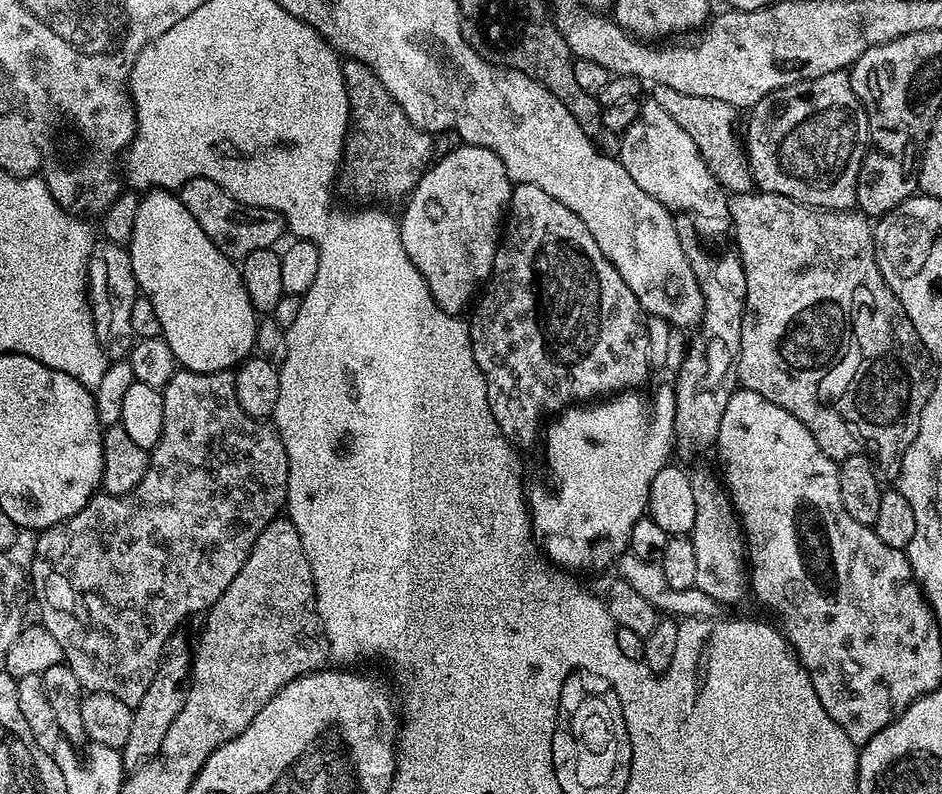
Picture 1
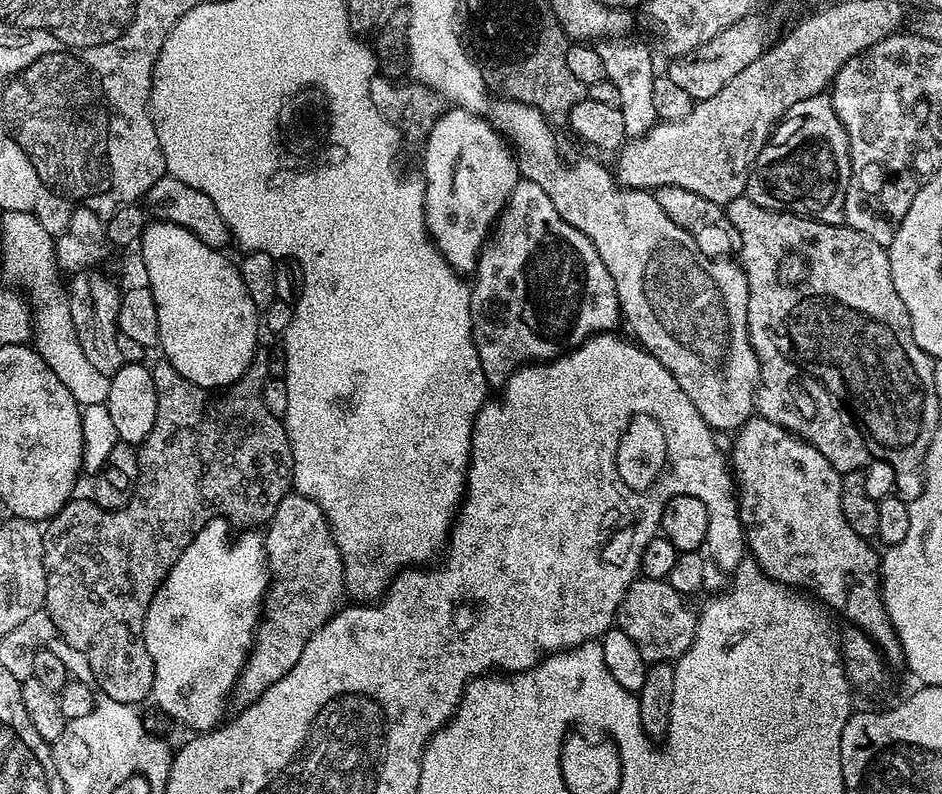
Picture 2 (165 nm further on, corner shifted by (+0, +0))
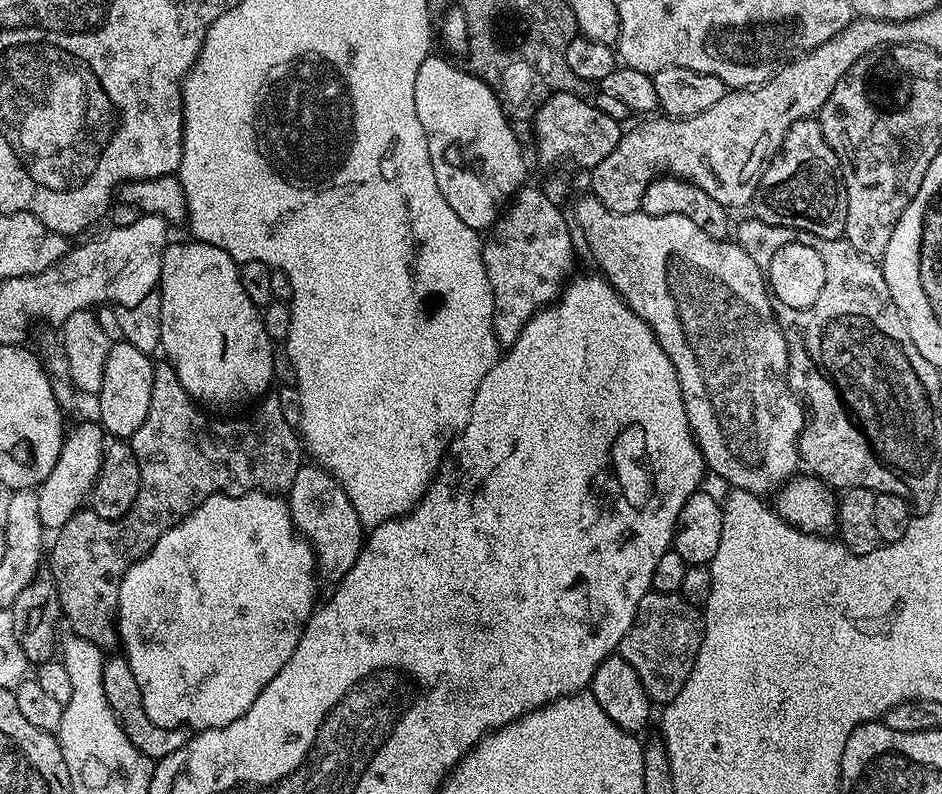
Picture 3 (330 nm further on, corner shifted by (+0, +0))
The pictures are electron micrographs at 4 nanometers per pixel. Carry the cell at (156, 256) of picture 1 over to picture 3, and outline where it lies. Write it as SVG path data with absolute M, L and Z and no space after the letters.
M169 243L162 258L158 285L162 298L160 348L168 355L167 363L178 374L178 382L197 401L205 400L208 404L255 401L274 384L274 342L266 334L261 309L246 298L237 261L230 254L209 244L191 243Z

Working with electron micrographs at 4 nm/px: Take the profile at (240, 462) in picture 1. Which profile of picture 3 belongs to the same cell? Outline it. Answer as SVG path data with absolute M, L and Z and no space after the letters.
M161 362L155 365L154 390L150 394L150 414L146 414L146 422L142 422L142 426L138 426L138 430L130 438L140 471L140 489L134 506L120 520L98 518L98 514L91 510L78 511L53 539L57 540L53 544L51 541L50 544L50 579L56 583L63 619L73 633L88 639L103 650L117 647L116 607L122 578L132 564L156 545L158 538L162 538L166 530L180 523L203 500L217 494L244 496L257 490L284 494L292 487L294 474L298 474L302 463L301 437L297 429L288 424L286 418L282 418L279 395L269 395L260 403L255 405L257 408L245 420L211 420L206 413L196 409L197 401L189 396L182 382L178 382L178 374L172 369L171 364Z

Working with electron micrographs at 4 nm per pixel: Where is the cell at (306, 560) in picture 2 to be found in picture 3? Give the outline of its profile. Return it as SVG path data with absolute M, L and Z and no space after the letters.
M315 462L301 463L286 499L297 532L316 550L319 571L323 575L325 572L332 582L340 581L354 566L366 539L366 528L358 518L358 510L354 510L354 502L336 477Z

